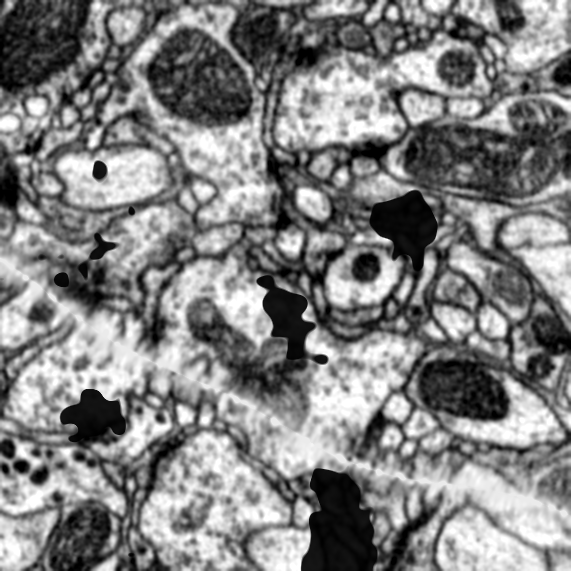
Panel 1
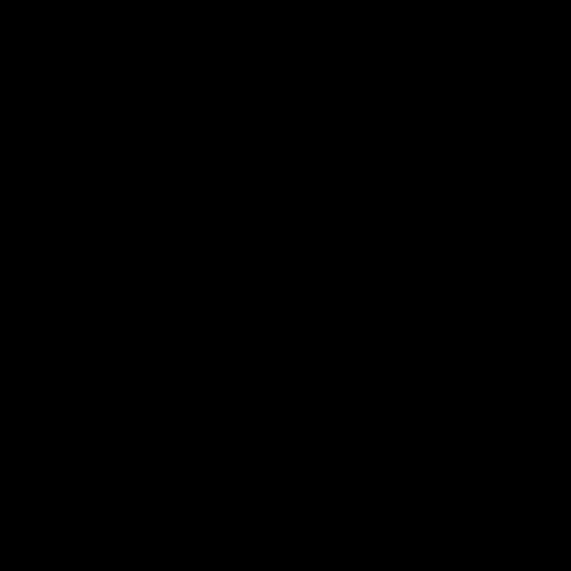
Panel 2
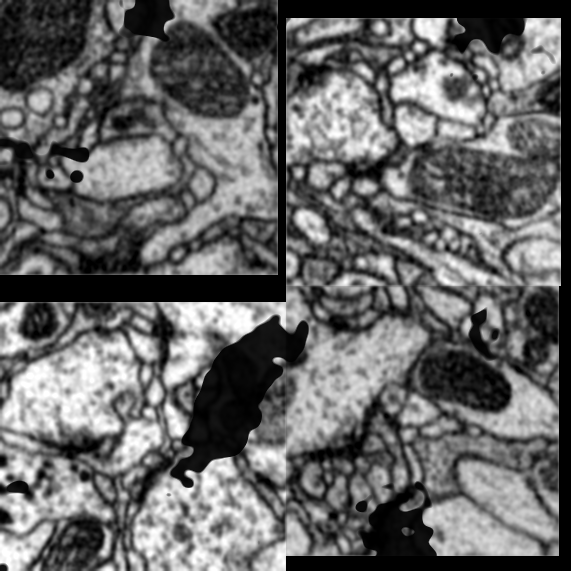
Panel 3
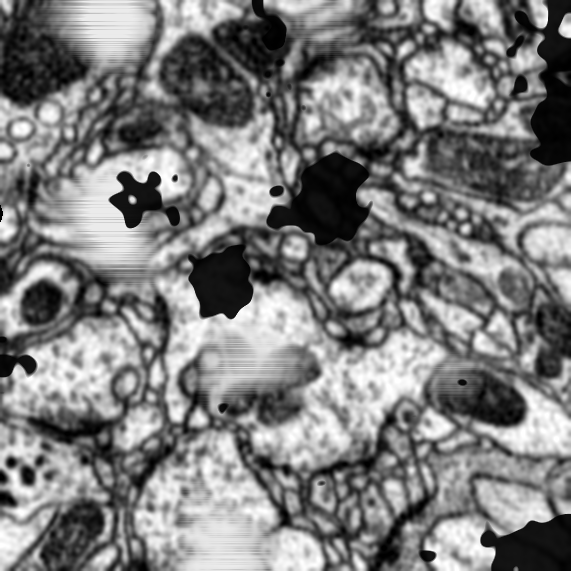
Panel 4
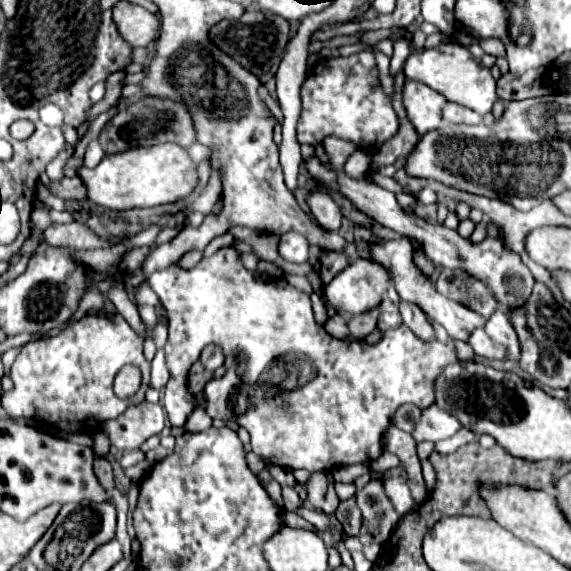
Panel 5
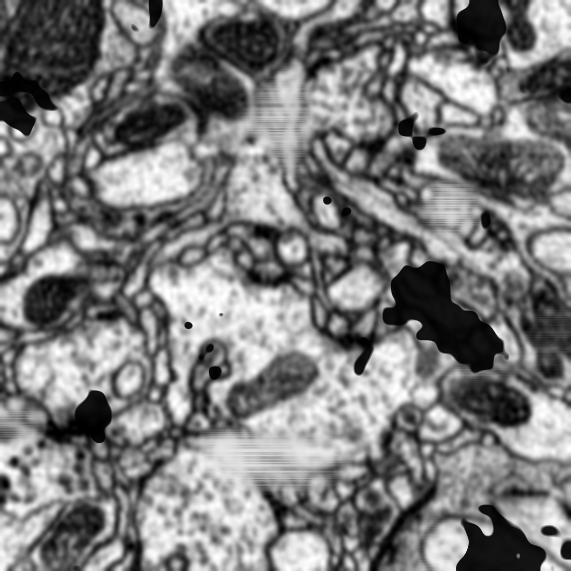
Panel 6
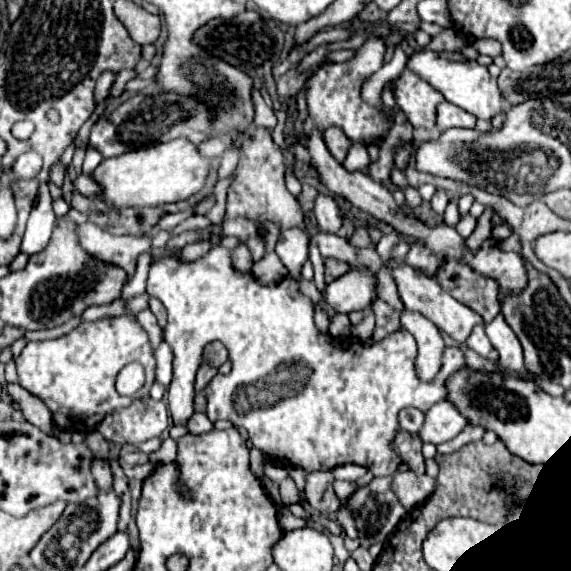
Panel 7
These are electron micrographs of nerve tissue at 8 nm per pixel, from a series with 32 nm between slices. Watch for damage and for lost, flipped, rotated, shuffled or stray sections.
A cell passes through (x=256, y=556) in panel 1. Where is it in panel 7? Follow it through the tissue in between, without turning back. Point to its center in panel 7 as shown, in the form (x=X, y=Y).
(x=305, y=555)

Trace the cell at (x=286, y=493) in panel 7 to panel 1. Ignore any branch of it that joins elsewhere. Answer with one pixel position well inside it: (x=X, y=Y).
(x=303, y=512)

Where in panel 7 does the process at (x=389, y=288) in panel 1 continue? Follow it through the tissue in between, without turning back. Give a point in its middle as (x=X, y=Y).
(x=357, y=291)

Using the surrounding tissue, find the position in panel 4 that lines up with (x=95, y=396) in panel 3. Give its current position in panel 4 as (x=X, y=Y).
(x=95, y=380)

